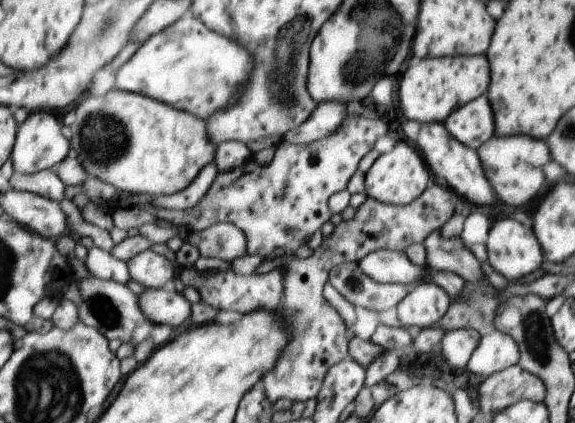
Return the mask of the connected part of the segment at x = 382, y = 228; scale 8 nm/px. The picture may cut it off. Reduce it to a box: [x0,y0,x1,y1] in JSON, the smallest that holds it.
[263,182,454,404]

